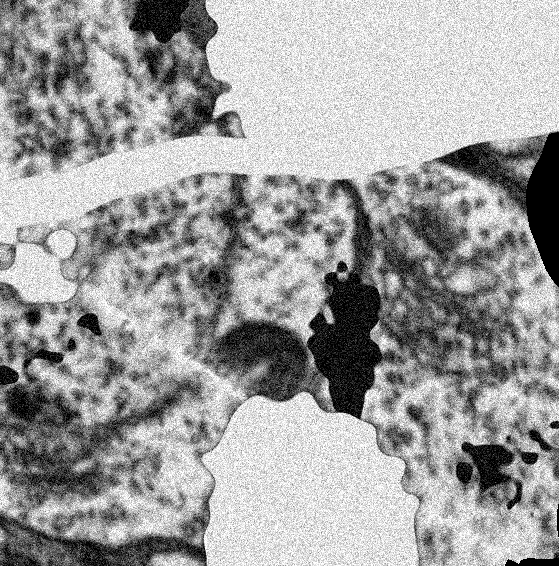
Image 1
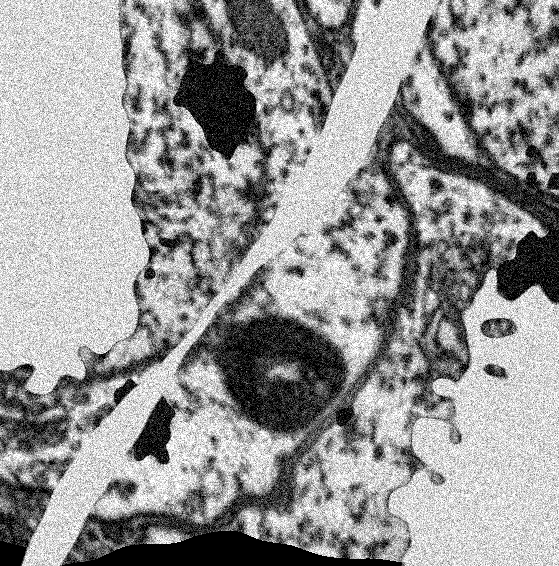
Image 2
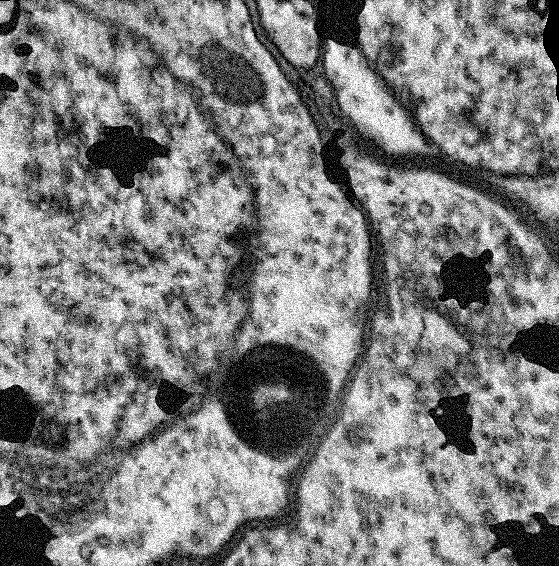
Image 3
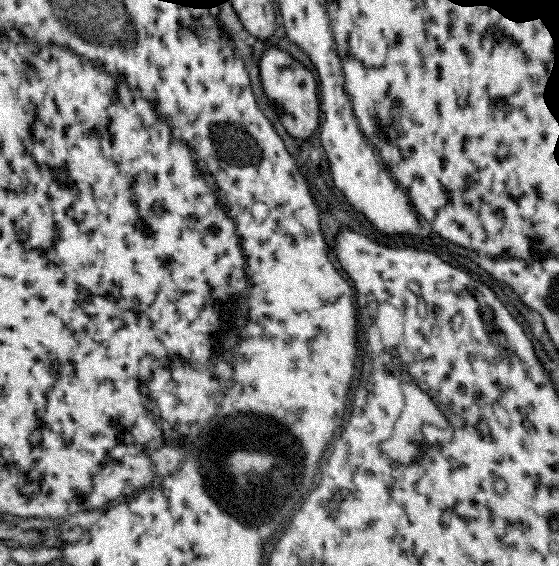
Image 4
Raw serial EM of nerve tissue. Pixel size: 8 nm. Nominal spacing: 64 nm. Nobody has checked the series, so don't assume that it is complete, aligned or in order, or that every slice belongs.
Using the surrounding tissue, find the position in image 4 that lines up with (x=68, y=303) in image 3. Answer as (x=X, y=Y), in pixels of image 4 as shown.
(x=51, y=357)

